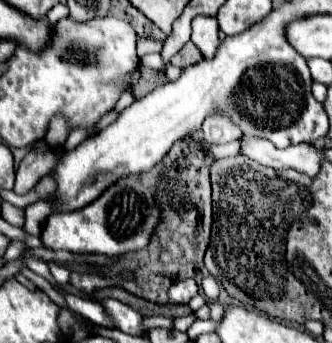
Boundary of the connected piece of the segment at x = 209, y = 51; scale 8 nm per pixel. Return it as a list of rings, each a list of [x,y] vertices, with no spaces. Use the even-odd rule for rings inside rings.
[[[196,16],[192,20],[192,42],[200,48],[204,58],[212,58],[220,44],[218,22],[214,16]]]

